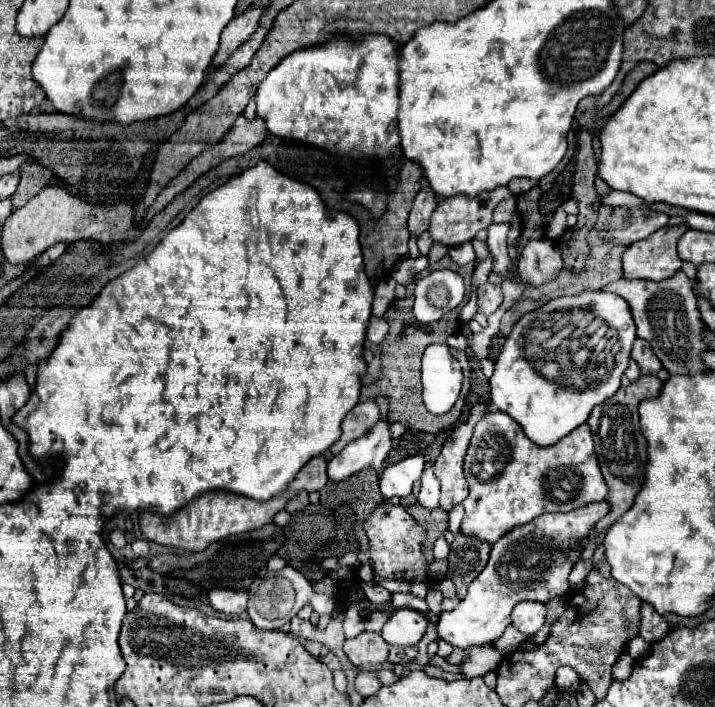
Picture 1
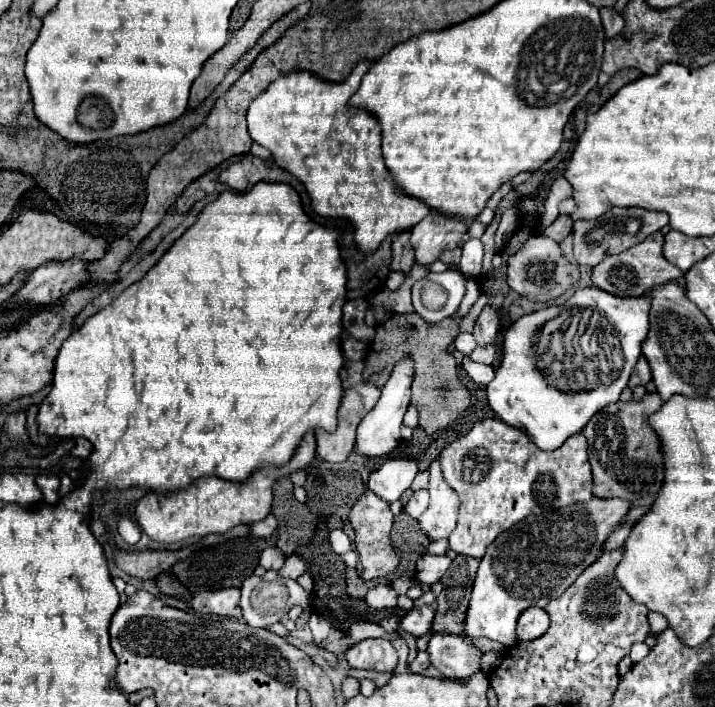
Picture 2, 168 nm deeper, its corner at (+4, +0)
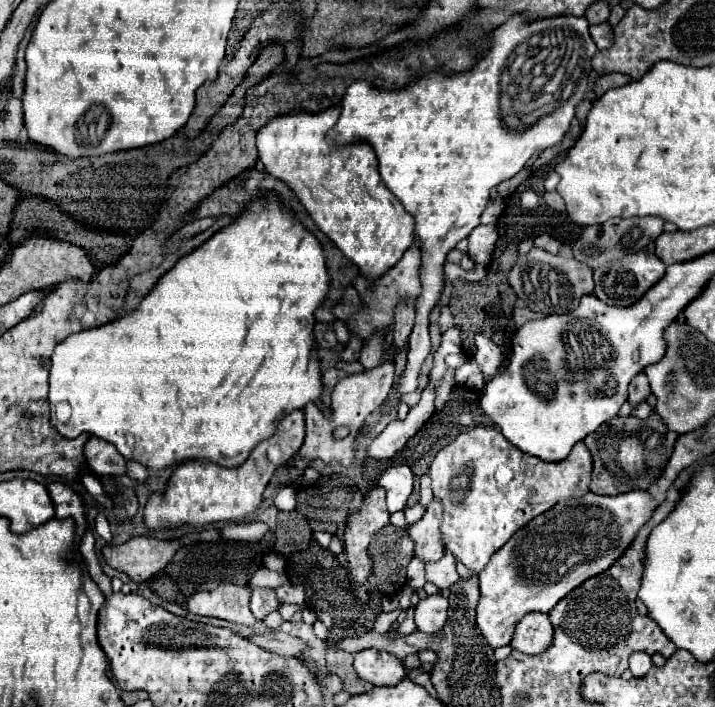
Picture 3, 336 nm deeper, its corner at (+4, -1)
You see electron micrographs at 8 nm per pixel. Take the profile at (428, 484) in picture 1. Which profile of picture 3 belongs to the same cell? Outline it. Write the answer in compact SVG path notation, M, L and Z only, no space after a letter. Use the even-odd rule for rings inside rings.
M418 502L418 504L414 504L414 506L410 506L410 508L404 508L404 514L406 514L406 522L408 524L414 524L414 522L418 522L420 518L422 518L422 514L424 514L424 506Z

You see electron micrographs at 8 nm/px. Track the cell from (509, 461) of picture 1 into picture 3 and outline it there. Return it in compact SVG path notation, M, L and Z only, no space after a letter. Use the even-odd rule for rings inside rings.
M476 426L460 434L436 454L430 466L434 496L444 502L442 538L446 550L478 574L490 556L534 516L550 510L560 500L584 496L590 486L590 474L592 458L584 442L576 442L568 458L546 462L518 450L492 426Z

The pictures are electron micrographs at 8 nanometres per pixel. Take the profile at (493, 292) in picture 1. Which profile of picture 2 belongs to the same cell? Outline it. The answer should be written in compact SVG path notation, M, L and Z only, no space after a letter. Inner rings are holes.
M486 305L474 325L474 339L478 345L486 347L486 345L494 343L496 333L498 333L498 313Z

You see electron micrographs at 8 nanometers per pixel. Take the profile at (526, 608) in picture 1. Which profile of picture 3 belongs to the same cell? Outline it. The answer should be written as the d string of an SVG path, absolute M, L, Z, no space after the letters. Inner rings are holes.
M530 612L522 618L522 622L518 622L510 646L526 654L540 654L550 646L550 640L552 640L552 622L548 614Z

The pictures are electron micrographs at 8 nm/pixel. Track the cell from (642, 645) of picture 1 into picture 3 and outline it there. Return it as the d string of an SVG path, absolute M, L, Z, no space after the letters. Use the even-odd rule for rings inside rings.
M634 652L630 656L630 670L634 676L644 676L652 666L652 658L646 652Z

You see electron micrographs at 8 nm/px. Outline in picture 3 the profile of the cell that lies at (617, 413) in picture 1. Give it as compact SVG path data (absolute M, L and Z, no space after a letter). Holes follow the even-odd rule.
M652 412L646 420L640 420L636 416L610 418L594 434L588 434L584 438L584 444L594 460L590 492L616 496L630 490L648 490L662 476L670 454L674 452L676 438L678 434L672 432L656 412Z

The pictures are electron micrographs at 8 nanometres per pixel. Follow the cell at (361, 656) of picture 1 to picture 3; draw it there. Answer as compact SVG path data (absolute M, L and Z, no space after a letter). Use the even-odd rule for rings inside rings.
M360 650L354 654L354 670L356 674L372 682L374 686L392 686L406 676L404 664L400 658L386 650Z

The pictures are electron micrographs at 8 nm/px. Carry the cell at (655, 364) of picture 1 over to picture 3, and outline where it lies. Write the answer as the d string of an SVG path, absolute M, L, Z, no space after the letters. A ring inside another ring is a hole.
M640 372L638 376L634 376L634 380L630 382L628 386L628 402L632 406L636 406L638 402L646 400L650 396L650 384L648 384L648 378L644 372Z

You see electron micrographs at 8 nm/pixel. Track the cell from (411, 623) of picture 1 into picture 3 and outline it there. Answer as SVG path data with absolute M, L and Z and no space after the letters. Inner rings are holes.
M428 596L416 606L416 628L424 634L434 634L442 630L446 622L448 602L442 596Z

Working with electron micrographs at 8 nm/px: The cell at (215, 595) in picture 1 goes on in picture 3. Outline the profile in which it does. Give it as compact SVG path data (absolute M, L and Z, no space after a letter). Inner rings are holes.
M232 582L220 584L212 592L196 592L188 598L188 610L198 616L214 616L234 624L254 626L258 620L252 616L250 608L250 588Z

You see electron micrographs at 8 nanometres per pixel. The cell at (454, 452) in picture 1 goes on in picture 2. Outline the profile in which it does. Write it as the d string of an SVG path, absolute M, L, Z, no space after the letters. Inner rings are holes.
M432 461L432 465L430 465L430 489L428 491L430 491L430 505L418 517L420 531L424 531L424 535L430 541L448 539L448 535L456 527L460 501L458 501L458 495L454 493L454 489L450 489L450 485L446 485L438 461Z

